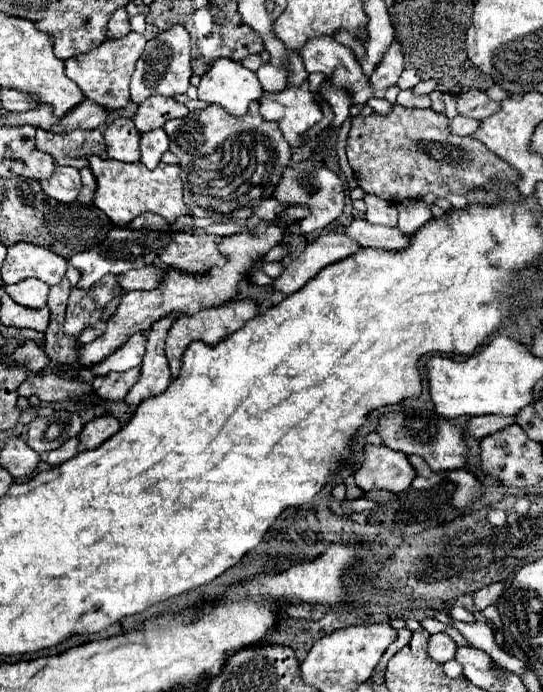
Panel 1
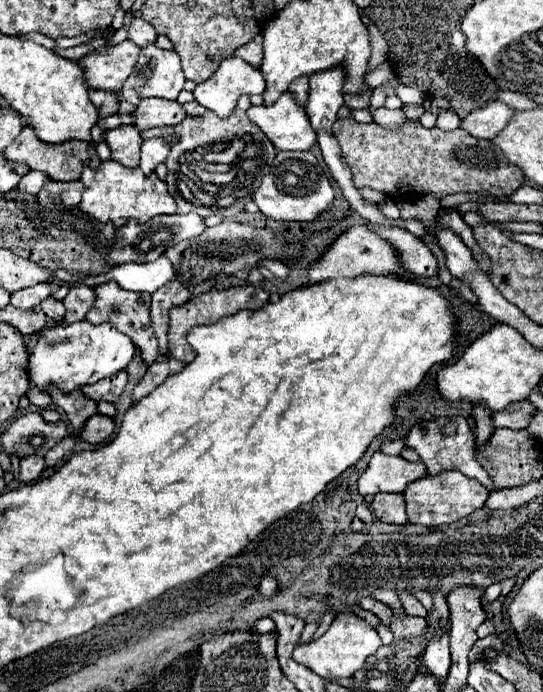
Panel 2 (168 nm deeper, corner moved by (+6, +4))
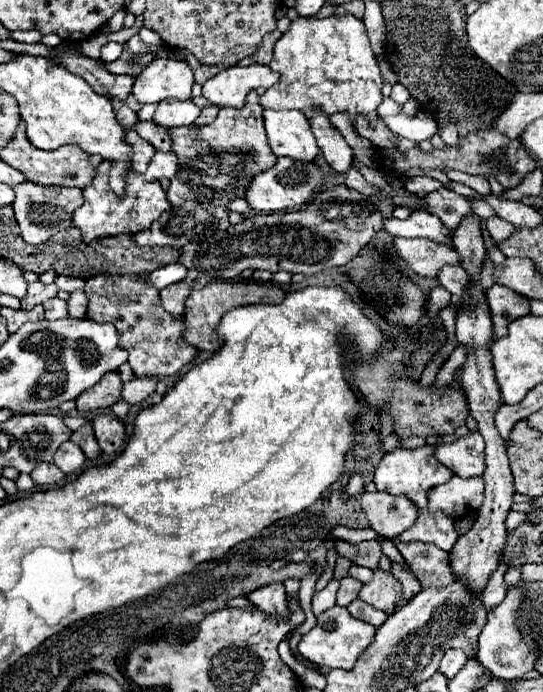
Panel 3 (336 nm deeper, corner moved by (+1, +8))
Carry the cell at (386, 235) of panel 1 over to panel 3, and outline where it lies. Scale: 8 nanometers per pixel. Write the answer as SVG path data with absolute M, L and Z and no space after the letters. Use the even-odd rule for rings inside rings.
M445 266L445 268L441 268L441 272L437 272L437 280L455 298L461 298L461 294L465 292L465 286L469 284L469 276L461 266Z

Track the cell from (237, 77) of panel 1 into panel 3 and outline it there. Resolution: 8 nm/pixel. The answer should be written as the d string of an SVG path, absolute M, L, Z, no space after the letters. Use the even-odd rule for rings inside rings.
M231 66L203 84L203 96L215 106L243 108L245 96L255 88L269 88L279 80L279 74L269 66Z

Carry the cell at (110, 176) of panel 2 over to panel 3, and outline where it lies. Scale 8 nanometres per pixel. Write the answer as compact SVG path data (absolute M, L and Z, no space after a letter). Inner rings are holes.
M103 160L97 166L97 174L89 186L83 188L85 202L81 208L73 212L73 224L83 232L83 240L91 242L95 238L105 238L105 236L119 236L119 234L133 234L139 230L145 230L151 226L153 220L161 216L161 212L169 210L171 204L167 200L167 192L161 188L159 180L145 180L143 174L133 172L127 178L127 188L125 196L117 196L109 188L109 160Z

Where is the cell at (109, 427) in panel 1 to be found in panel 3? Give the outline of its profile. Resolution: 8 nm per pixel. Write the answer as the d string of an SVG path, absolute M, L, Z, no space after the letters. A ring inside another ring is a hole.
M99 414L93 420L93 428L95 428L97 444L103 452L115 454L121 450L123 440L125 440L125 428L119 418L115 418L111 414Z

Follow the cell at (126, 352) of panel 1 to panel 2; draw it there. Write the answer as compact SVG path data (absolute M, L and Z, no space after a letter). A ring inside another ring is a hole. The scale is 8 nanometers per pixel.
M86 320L74 324L56 324L38 332L36 346L28 350L26 374L30 388L48 392L48 388L54 386L60 392L70 394L74 388L96 384L98 380L124 370L134 354L136 348L132 340L126 334L118 332L112 324L94 326Z

